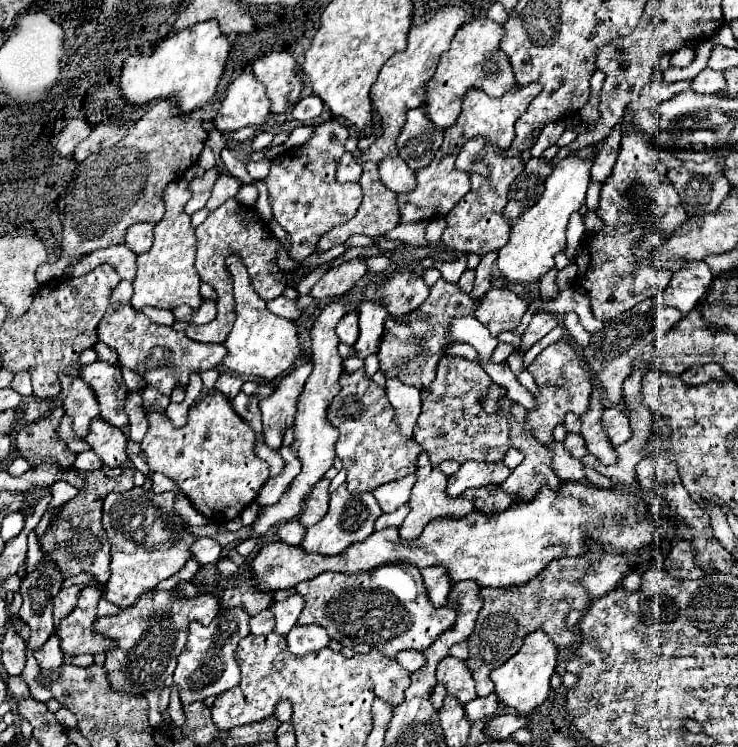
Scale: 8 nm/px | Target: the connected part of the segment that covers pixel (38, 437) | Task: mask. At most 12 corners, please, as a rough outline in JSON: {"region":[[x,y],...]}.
{"region":[[61,408],[15,434],[15,448],[31,466],[57,458],[59,468],[77,454],[59,440]]}

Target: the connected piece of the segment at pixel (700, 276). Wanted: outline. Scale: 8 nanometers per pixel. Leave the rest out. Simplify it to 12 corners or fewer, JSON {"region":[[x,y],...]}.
{"region":[[705,262],[673,272],[653,300],[687,314],[703,300],[713,274]]}

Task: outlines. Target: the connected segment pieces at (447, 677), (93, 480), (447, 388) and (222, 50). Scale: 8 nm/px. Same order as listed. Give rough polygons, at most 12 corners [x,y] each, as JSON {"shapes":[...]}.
{"shapes":[[[443,658],[437,684],[461,704],[473,700],[475,682],[465,662]],[[135,470],[85,478],[39,546],[65,578],[89,572],[107,584],[111,544],[103,500],[131,490]],[[461,356],[421,392],[413,438],[431,462],[499,462],[507,414],[487,416],[491,378]],[[217,20],[131,56],[121,96],[175,100],[213,100],[231,44]]]}

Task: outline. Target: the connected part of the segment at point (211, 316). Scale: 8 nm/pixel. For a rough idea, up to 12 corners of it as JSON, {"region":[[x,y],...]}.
{"region":[[203,302],[191,316],[191,324],[215,320],[215,302]]}

